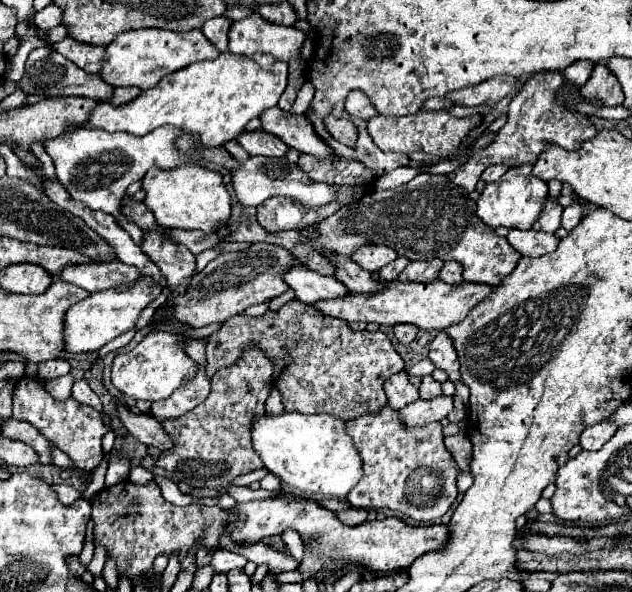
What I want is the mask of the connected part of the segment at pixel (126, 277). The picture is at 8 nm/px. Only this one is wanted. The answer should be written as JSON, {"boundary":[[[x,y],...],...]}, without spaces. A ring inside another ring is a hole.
{"boundary":[[[120,261],[114,263],[82,263],[82,267],[66,267],[58,279],[78,285],[90,293],[104,291],[108,287],[116,287],[122,283],[132,283],[140,277],[136,267],[124,265]]]}

